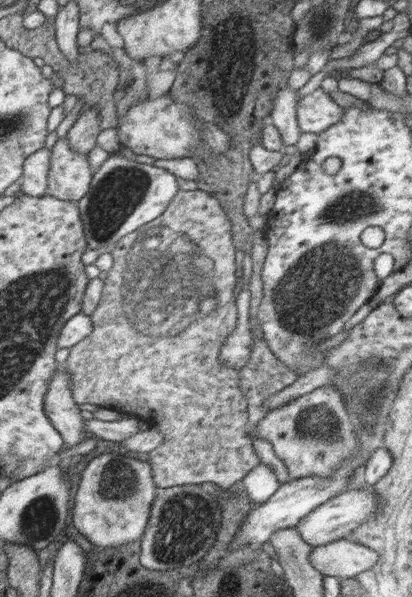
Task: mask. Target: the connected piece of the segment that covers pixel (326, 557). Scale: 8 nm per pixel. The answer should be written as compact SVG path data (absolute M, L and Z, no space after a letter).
M340 539L314 547L309 560L324 576L352 578L376 565L379 553L356 542Z

